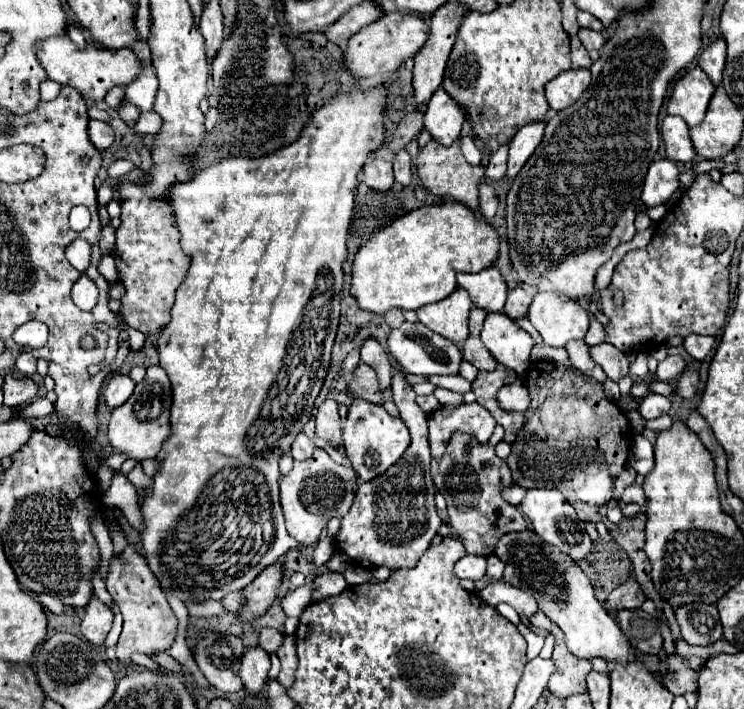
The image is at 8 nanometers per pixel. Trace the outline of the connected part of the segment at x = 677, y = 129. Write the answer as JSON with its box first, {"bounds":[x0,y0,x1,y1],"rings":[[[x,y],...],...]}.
{"bounds":[661,115,695,161],"rings":[[[667,115],[661,125],[661,135],[671,161],[691,161],[695,157],[695,147],[689,137],[689,125],[685,119]]]}

